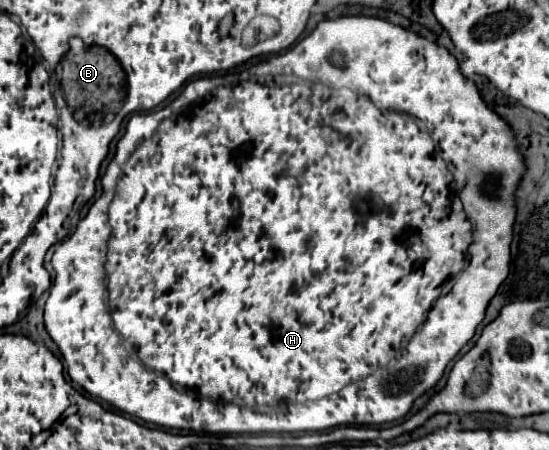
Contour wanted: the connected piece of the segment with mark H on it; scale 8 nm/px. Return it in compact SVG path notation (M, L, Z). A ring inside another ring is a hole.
M351 16L323 20L307 38L293 44L289 50L267 57L241 72L195 78L187 83L181 96L177 96L177 100L165 110L135 114L129 118L125 134L117 142L117 154L107 166L105 176L101 178L101 198L91 204L87 216L77 224L75 232L57 246L51 258L55 282L49 290L49 298L45 304L45 328L59 346L64 370L72 382L81 386L93 398L105 400L111 406L131 416L137 416L147 424L207 434L257 434L319 432L335 426L367 426L393 422L407 414L417 396L437 384L437 380L443 376L445 366L473 338L475 328L485 316L489 300L507 278L511 262L509 244L515 222L515 188L523 172L525 164L521 154L517 152L517 144L509 126L505 126L503 118L499 118L493 110L485 106L475 84L461 74L457 60L445 48L379 18ZM336 90L343 90L344 97L348 97L348 92L355 96L367 96L383 114L391 112L401 116L389 116L385 118L385 122L365 122L365 106L349 106L349 98L333 98ZM386 104L387 108L388 104L397 104L400 107L397 110L401 112L382 110L382 106ZM407 114L423 120L427 130L421 130L419 124L413 122L413 118L409 118ZM451 172L461 174L461 180L455 182L453 178L457 176ZM487 174L501 176L501 188L493 198L483 198L479 192L479 184L485 180ZM467 248L469 266L465 266ZM105 270L109 282L109 306L105 306ZM459 272L461 278L457 278L453 290L441 296L441 284L447 284L449 278L457 276ZM113 324L127 342L131 338L137 338L137 330L145 330L145 338L149 338L149 342L141 342L141 346L133 350L133 346L127 346L117 330L113 330Z

